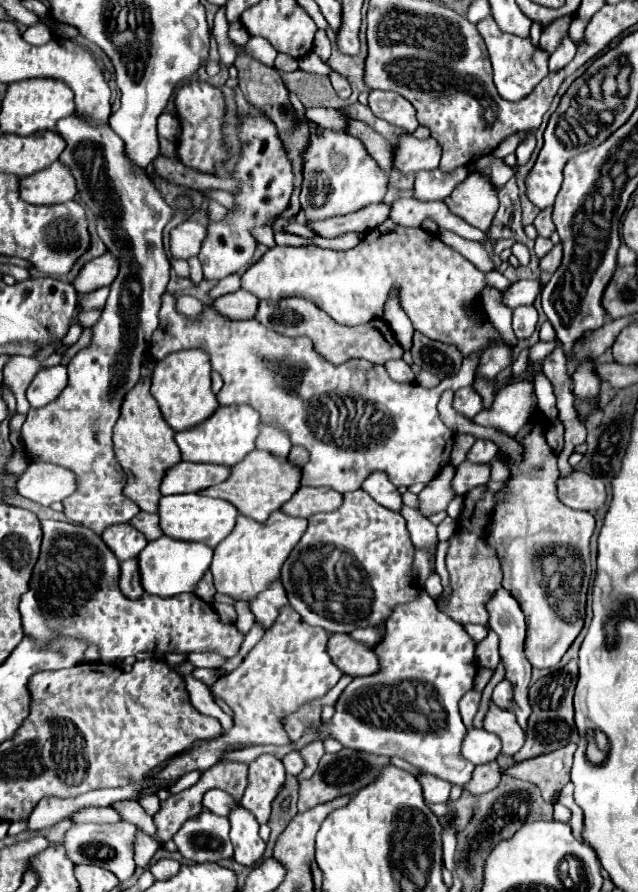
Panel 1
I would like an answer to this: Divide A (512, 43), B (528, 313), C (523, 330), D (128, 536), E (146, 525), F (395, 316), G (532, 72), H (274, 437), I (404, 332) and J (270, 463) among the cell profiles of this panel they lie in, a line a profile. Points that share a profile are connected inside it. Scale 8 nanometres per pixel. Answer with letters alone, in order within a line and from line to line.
A G
B C
D
E
F I
H
J

